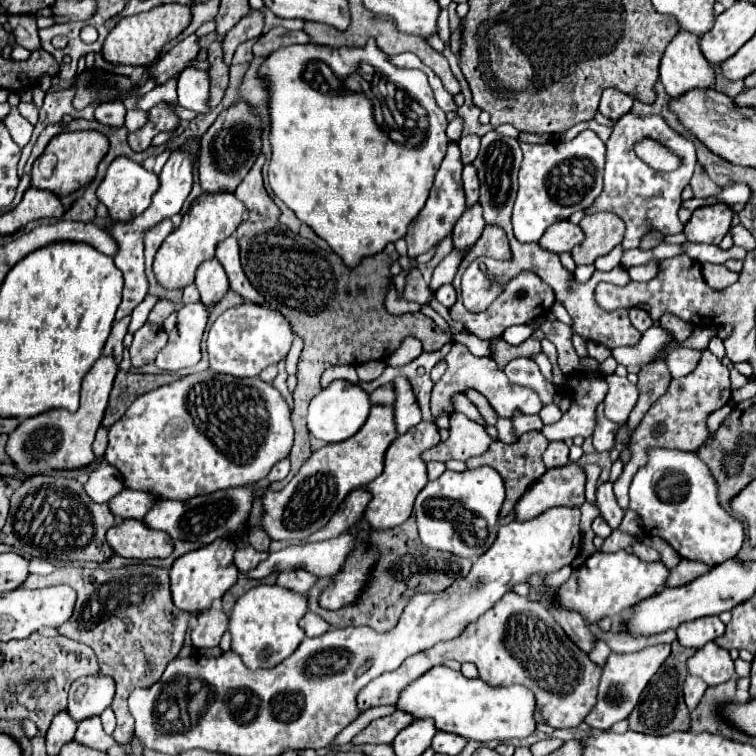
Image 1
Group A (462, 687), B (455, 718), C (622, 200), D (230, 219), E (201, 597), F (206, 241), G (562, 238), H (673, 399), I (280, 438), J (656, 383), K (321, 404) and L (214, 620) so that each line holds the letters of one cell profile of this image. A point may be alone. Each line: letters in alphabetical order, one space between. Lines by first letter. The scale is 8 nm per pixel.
A B
C
D F
E
G
H
I
J
K
L

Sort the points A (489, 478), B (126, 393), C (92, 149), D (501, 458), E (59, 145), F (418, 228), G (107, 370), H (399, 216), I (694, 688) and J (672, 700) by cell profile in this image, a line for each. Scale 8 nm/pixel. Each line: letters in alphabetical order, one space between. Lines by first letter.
A
B
C E
D
F
G
H
I
J

